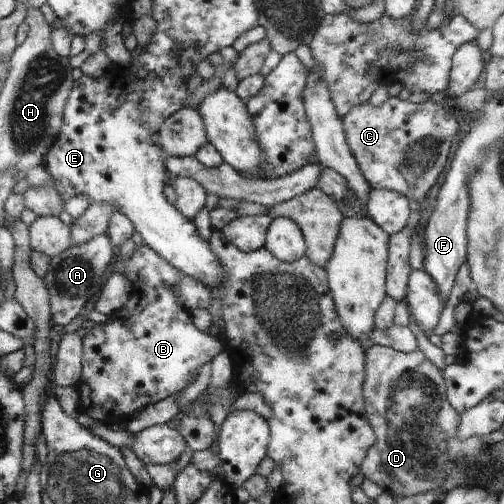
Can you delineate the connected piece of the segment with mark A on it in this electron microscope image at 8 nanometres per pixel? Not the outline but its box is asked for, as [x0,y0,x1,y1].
[44,234,115,327]

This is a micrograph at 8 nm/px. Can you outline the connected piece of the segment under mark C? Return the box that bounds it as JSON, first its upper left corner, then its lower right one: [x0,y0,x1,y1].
[340,97,459,203]

